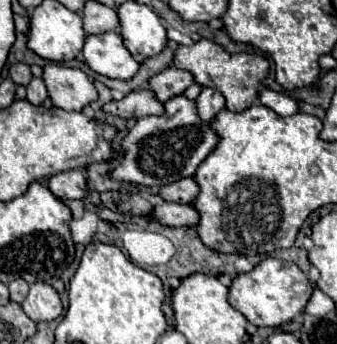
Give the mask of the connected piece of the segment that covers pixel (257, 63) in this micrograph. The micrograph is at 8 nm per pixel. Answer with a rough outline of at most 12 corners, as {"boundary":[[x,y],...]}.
{"boundary":[[201,39],[181,45],[175,67],[219,89],[227,109],[257,101],[269,61]]}

